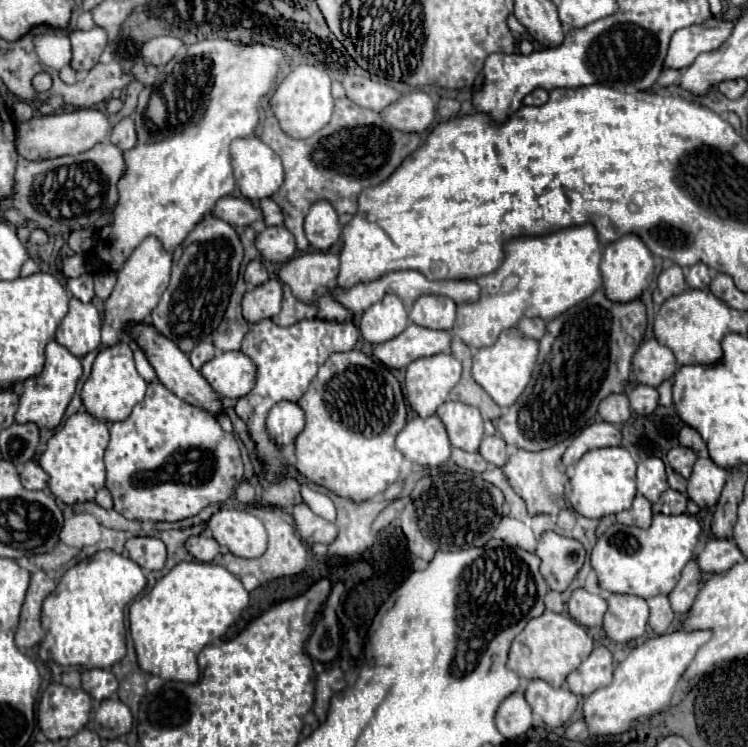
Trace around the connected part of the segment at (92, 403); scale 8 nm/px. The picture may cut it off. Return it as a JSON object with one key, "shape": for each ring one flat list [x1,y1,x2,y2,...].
{"shape":[[120,342,116,346,100,350,100,354,96,356,92,374,82,388,82,402,84,408,98,420,116,422,116,420,126,420,130,416,132,408,144,400,144,392,146,392,146,380,136,372,134,352,126,342]]}

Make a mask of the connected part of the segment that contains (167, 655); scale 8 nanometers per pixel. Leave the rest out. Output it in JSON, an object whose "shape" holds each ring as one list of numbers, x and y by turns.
{"shape":[[180,562,166,576,162,576,156,586,130,606,130,636,136,646,138,664,144,672,160,676,164,680,176,682,196,682,200,676,196,656,204,646,214,644,242,614,248,606,248,592,244,590,240,578,230,574,220,564,206,562]]}

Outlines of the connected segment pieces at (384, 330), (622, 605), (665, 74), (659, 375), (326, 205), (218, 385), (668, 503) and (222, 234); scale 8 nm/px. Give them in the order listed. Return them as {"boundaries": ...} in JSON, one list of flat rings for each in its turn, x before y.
{"boundaries":[[[386,294,380,302,364,310,360,318,360,334,370,344,392,340,408,326,408,312,398,296]],[[610,594,604,614,604,632,614,642,630,642,646,632,648,606,644,598,628,594]],[[664,68,662,74,660,74,660,78,658,78,658,84,660,84,660,86,672,86,672,84,676,84,676,80,680,78,680,74,682,74,682,70]],[[646,340,636,352,634,352,634,358,632,358,632,374,634,378,640,382,640,384,646,384,646,386,660,386,664,380,668,380,672,374,676,372,676,360,674,360,674,354,668,346,662,346,658,340]],[[318,200,312,204,306,216,306,238,316,250,328,250,340,238,342,226,338,222,338,214,328,200]],[[222,352,208,360,200,372,224,398,242,398,256,384,256,366,244,352]],[[666,490,660,498,660,502,656,502,652,506,653,514,684,514,686,512,686,502,688,498,676,490]],[[212,214,206,216,188,238,172,252,172,274,162,300,152,310,152,326,178,344,182,352,190,352,202,336,210,336,222,322,230,292,238,280,242,262,242,242,236,230]]]}

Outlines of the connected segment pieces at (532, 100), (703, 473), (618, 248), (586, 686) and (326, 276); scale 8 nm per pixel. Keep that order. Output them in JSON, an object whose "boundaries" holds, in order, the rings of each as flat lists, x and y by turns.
{"boundaries":[[[536,88,536,90,532,90,528,96,524,96,524,104,526,106,540,106,540,104,544,104,548,100,548,90,544,90,544,88]],[[698,458,688,478,688,498,700,508,712,508,726,482,726,470,716,466,710,458]],[[624,234,622,238,618,238,618,240,614,240,612,244,606,246,602,262,600,262,600,270,602,270,602,276,604,276,606,296,610,300,616,300,616,302,628,302,628,300,640,298,642,292,652,282,654,258,652,258,652,252,648,250,648,246,640,240,640,236]],[[596,646,590,656,576,668,568,678,566,684,576,696,590,696,596,688,608,686,612,682,612,654,606,646]],[[304,252,280,266,278,278,292,288,292,294,310,306,314,294,332,286,338,276,338,256,328,252]]]}

